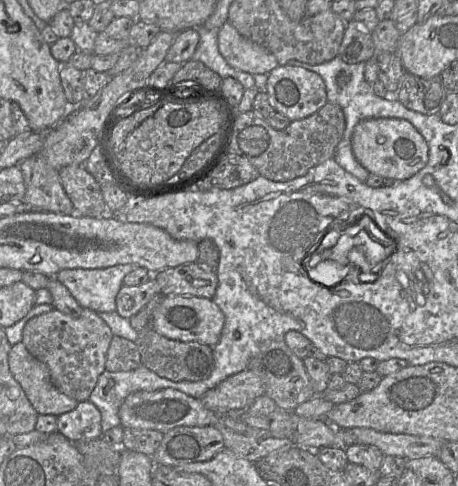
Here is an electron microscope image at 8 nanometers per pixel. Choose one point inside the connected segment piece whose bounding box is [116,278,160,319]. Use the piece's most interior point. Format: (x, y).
(130, 300)

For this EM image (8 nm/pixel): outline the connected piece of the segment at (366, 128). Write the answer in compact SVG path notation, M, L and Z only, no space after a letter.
M376 118L360 121L351 139L352 152L368 172L382 178L404 181L423 169L429 156L429 148L423 136L407 120Z

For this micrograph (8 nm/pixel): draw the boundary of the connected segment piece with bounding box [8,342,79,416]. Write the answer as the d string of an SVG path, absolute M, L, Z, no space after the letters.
M23 342L12 345L8 364L38 414L59 416L72 411L79 403L56 388L48 367L32 356Z

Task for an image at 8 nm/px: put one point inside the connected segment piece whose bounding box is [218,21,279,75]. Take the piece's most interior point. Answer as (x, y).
(241, 53)

